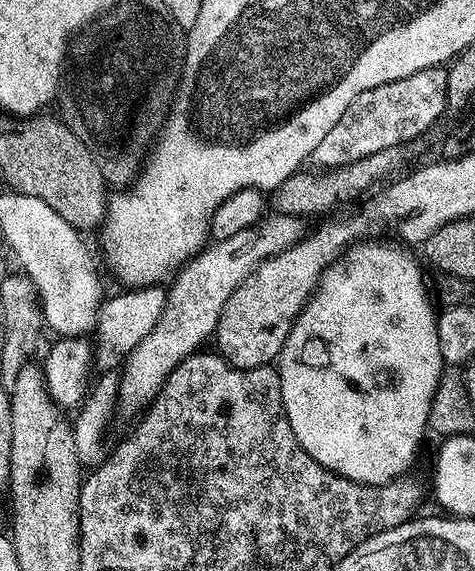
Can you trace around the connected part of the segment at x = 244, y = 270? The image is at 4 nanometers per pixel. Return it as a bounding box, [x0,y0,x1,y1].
[121,214,302,409]

